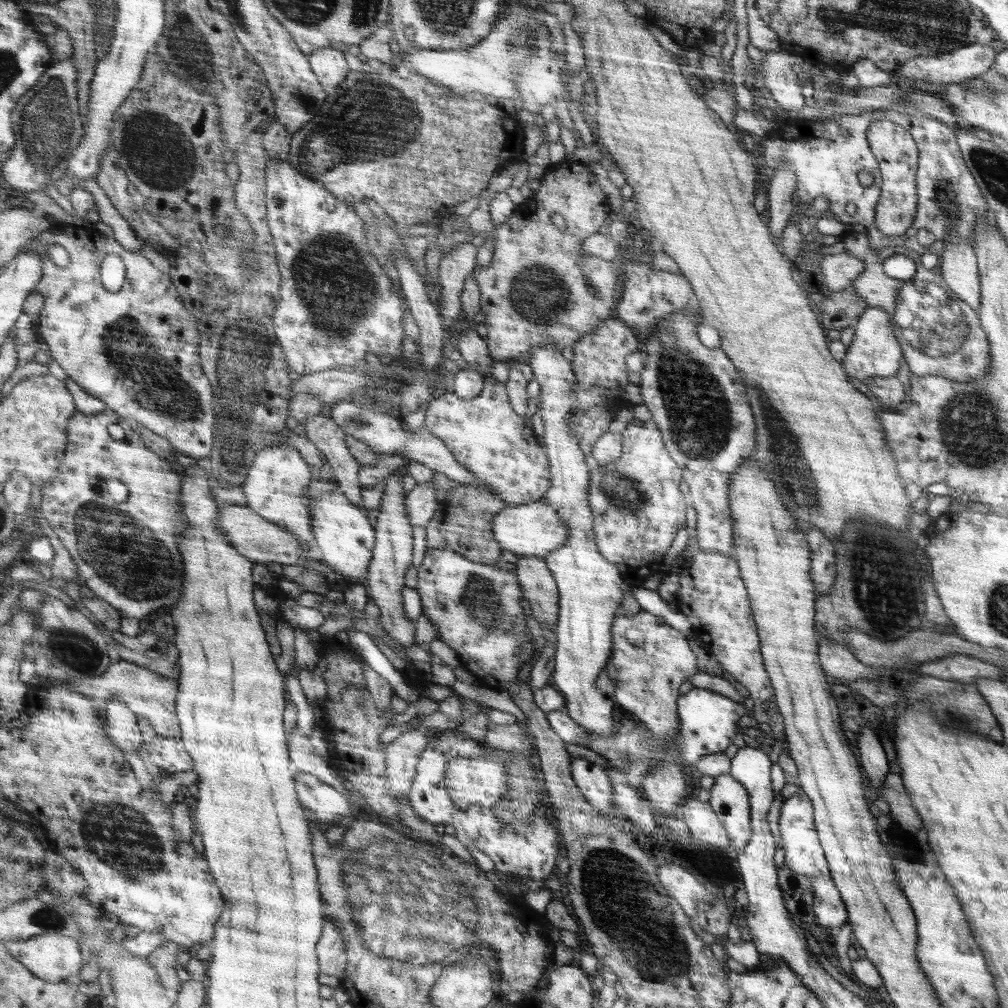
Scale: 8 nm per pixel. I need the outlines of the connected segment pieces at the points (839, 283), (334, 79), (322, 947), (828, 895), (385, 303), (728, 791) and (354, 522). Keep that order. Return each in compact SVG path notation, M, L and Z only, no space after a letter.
M847 253L821 257L819 260L820 276L828 290L843 291L863 274L867 266L858 257Z
M318 48L307 56L310 57L311 68L327 93L334 91L351 72L339 49Z
M328 921L318 944L320 968L324 974L341 977L347 965L346 947L336 923Z
M801 789L783 801L780 808L779 829L785 850L784 864L797 874L807 876L807 880L811 884L814 894L812 905L814 905L816 923L820 927L837 930L848 920L847 905L844 904L840 892L835 887L826 853L823 851L818 830L815 828L814 802Z
M268 161L265 169L267 222L274 240L272 243L275 247L275 258L277 259L280 274L280 303L274 309L274 332L281 355L286 358L286 364L288 364L290 371L305 375L327 371L336 367L362 368L368 366L369 363L376 362L382 354L390 356L394 364L402 362L402 358L406 358L402 354L402 340L406 336L404 328L402 328L402 318L404 318L404 312L408 312L409 304L406 304L406 299L402 298L403 293L400 288L392 286L392 282L386 276L384 268L376 261L375 254L371 252L370 245L367 243L366 232L364 232L366 224L358 217L359 212L352 206L346 205L344 201L336 198L320 182L303 176L299 169L296 169L288 161L282 163Z
M729 773L720 774L710 788L709 805L717 814L720 824L728 832L730 846L742 852L752 834L750 825L750 795Z
M338 490L324 492L314 498L311 504L311 517L315 541L322 553L323 562L331 565L336 572L342 572L351 584L360 582L360 585L366 585L371 560L374 558L376 535L366 513Z

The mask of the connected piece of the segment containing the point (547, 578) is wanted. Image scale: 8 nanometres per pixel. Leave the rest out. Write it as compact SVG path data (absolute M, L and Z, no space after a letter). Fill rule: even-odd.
M520 555L516 562L516 576L532 616L540 625L555 632L559 623L559 588L545 558Z

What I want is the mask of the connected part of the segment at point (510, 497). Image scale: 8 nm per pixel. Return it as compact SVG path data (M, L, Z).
M486 378L482 389L475 398L459 398L448 390L440 398L432 399L426 408L425 427L440 437L452 456L468 468L468 472L472 472L487 490L492 490L506 507L542 500L551 488L551 465L546 448L535 436L531 423L515 411L507 396L507 387L502 382Z

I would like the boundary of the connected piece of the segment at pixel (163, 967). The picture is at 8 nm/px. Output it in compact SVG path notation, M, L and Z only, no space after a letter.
M174 939L164 941L164 945L160 949L156 949L154 954L150 955L149 960L156 966L156 970L160 972L163 984L168 990L173 990L175 993L182 990L182 980L178 974L178 958L180 952L184 952L182 945Z

